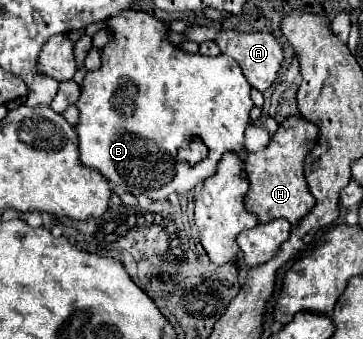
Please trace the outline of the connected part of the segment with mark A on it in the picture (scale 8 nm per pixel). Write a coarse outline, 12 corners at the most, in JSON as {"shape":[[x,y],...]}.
{"shape":[[220,31],[216,43],[252,87],[278,77],[282,45],[270,33]]}

